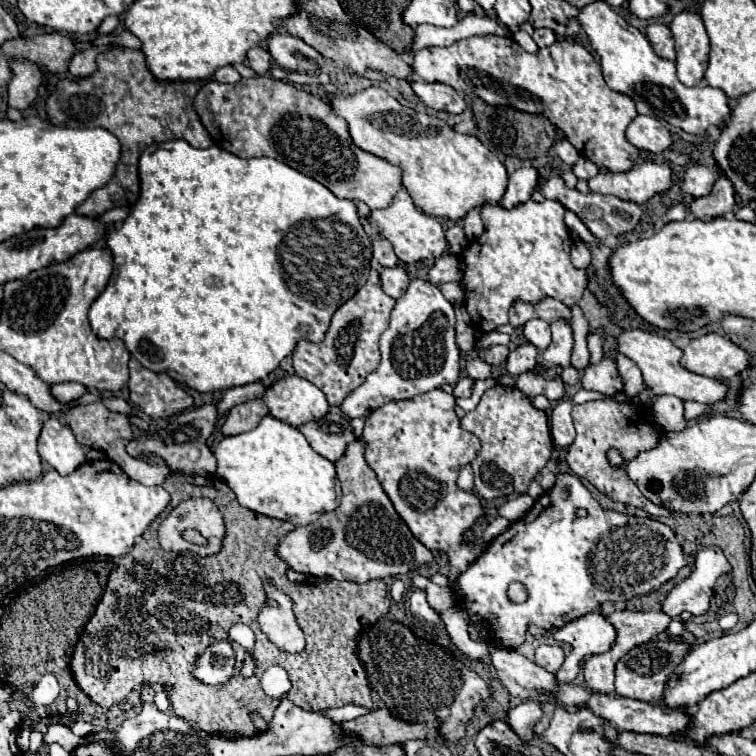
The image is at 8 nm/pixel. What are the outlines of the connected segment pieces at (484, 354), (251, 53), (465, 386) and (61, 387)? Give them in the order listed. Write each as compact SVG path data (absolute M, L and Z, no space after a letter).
M492 346L492 348L488 348L488 350L478 350L478 356L484 360L484 362L488 362L488 364L500 364L500 362L504 362L506 358L508 358L508 346Z
M256 46L256 48L250 48L250 50L248 50L248 62L250 62L250 66L256 70L256 74L266 76L266 74L270 72L272 56L268 54L268 50L266 50L266 48Z
M458 378L456 386L454 386L454 396L456 398L468 398L472 392L472 384L474 384L472 378Z
M78 382L52 384L52 386L48 386L48 390L50 390L50 394L52 394L56 400L60 400L60 402L68 402L68 400L80 398L80 396L86 392L86 388L84 388L82 384L78 384Z

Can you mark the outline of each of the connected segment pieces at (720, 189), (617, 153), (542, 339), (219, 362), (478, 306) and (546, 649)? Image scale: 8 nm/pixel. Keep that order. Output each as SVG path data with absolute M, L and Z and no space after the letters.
M726 176L718 178L712 192L704 198L694 198L688 204L688 208L698 220L704 220L704 222L726 216L728 212L734 212L736 194L734 194L734 188L732 188L730 180Z
M470 36L460 42L454 42L448 48L430 46L418 50L414 56L412 70L426 82L444 82L462 94L482 98L490 106L516 106L516 110L524 110L528 114L544 114L544 118L548 118L558 130L564 132L564 136L582 156L586 156L598 168L604 168L608 172L624 174L624 170L630 170L638 160L638 148L632 146L624 136L626 126L638 116L636 104L632 102L632 98L612 90L604 82L596 56L574 38L556 40L552 46L540 48L536 54L528 54L514 38Z
M538 318L528 320L522 330L524 330L526 340L532 342L538 350L546 350L546 348L550 346L550 342L552 342L550 326L548 326L548 322L544 322L544 320L538 320Z
M170 140L148 146L140 156L140 198L132 206L124 224L108 236L108 250L114 258L114 272L106 290L90 306L90 326L98 338L122 338L132 358L152 372L164 372L178 384L198 392L222 392L234 386L244 386L268 378L280 362L290 356L300 338L322 342L332 314L350 300L368 280L372 260L372 240L364 232L356 204L352 200L336 198L326 186L308 178L294 168L274 158L238 158L218 146L194 148L184 140Z
M528 200L512 210L504 210L500 204L484 204L480 214L484 222L484 234L476 238L462 254L460 254L460 268L464 272L462 286L464 286L464 306L472 318L474 328L478 330L496 330L498 326L508 322L508 308L516 298L536 302L542 296L552 296L562 300L566 306L572 306L580 300L584 286L586 286L586 272L576 270L570 262L570 248L572 238L564 224L566 208L560 206L556 200L534 202Z
M542 644L542 646L536 648L536 664L542 666L544 670L554 674L554 672L560 670L562 662L564 662L564 652L562 652L560 646L546 646L546 644Z

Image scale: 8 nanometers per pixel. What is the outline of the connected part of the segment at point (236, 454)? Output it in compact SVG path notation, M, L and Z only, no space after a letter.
M264 416L250 432L224 438L214 454L218 460L216 476L232 488L240 506L252 512L308 526L340 505L342 491L335 465L314 452L298 428L272 416Z

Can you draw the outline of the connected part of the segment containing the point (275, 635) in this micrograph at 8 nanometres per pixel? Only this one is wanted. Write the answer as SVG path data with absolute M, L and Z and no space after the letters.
M266 578L264 590L270 598L274 598L278 602L278 606L268 608L266 612L260 612L260 616L258 616L260 630L280 650L294 652L294 642L288 642L288 638L292 638L292 634L296 634L294 632L296 626L294 626L294 614L292 614L292 600L284 592L276 590L276 584L270 578Z

